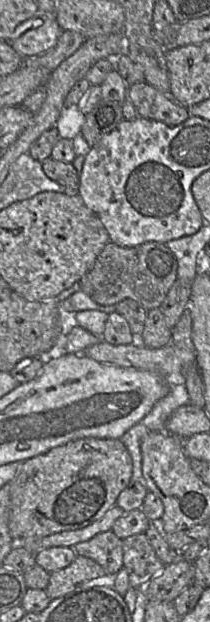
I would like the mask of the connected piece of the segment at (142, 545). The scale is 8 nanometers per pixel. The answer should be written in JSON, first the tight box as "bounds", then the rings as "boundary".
{"bounds":[122,533,165,589],"boundary":[[[144,533],[124,538],[122,543],[123,567],[127,570],[130,587],[143,589],[165,565],[157,557]]]}

